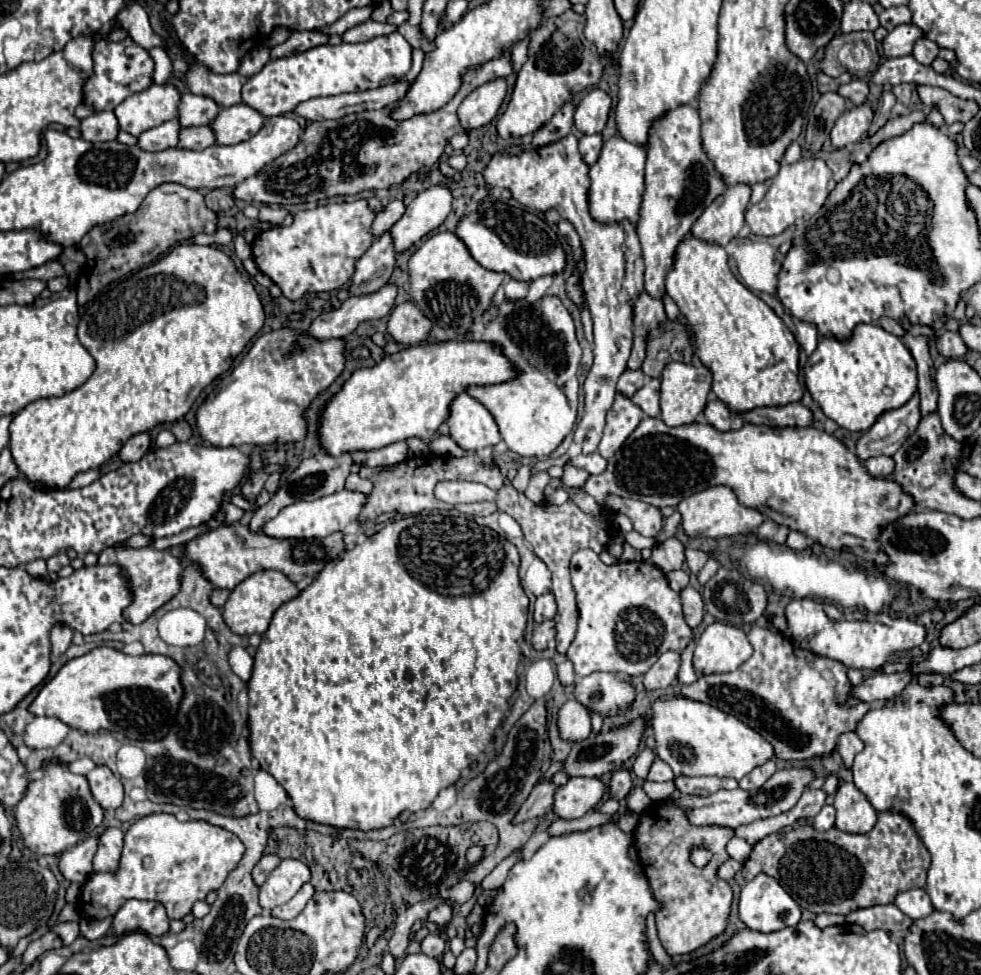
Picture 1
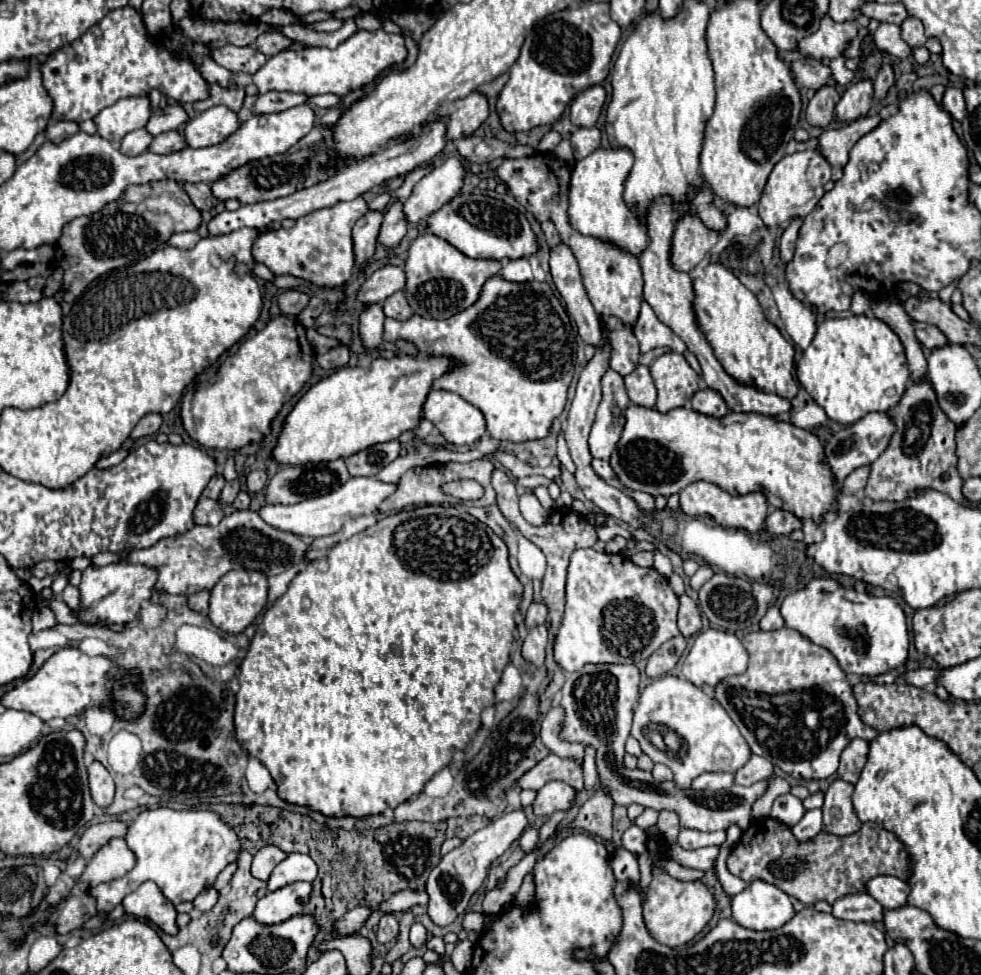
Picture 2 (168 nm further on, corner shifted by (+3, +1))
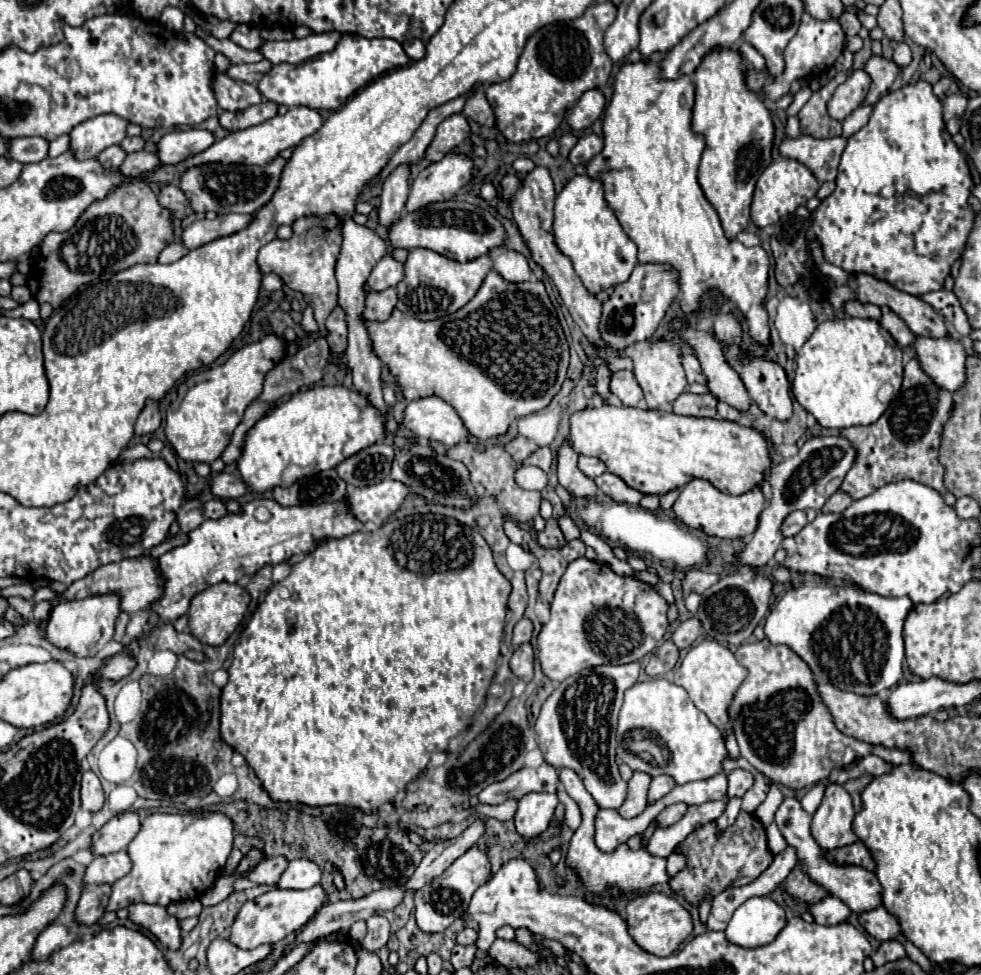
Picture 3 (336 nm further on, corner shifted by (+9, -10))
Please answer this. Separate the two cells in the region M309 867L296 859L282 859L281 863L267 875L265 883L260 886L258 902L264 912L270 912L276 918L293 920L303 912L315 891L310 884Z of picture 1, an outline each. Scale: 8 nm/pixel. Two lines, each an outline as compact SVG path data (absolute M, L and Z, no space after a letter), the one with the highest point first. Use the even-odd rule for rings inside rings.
M282 859L281 863L267 875L260 886L258 902L264 912L270 912L277 906L289 902L301 886L310 882L309 867L296 859Z
M306 882L289 902L285 902L282 906L273 908L270 914L273 914L276 918L282 918L283 920L293 920L293 918L296 918L303 912L315 891L310 882Z

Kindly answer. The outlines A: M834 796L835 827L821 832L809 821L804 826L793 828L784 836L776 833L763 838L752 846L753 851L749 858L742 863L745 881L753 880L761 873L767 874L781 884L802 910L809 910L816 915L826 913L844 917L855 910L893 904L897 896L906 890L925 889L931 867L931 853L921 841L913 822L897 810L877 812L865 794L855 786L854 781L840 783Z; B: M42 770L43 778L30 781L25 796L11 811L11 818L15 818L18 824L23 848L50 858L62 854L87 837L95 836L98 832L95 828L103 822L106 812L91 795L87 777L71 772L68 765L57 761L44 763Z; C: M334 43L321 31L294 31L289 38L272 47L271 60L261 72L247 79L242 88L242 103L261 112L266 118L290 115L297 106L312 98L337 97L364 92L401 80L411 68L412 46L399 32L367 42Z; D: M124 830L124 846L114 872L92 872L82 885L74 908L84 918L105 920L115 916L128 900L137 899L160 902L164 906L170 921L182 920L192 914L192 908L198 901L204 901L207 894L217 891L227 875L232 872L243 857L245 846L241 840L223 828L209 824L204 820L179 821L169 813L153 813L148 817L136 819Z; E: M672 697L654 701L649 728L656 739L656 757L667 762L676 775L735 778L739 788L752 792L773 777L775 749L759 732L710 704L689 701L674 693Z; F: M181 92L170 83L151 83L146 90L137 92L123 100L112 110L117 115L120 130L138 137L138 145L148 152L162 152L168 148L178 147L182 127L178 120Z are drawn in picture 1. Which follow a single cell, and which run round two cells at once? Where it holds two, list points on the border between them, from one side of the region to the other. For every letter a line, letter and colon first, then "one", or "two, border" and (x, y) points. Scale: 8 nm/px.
A: two, border (878, 812), (873, 827), (864, 833), (851, 833), (835, 827)
B: one
C: two, border (331, 42), (316, 45), (291, 55), (271, 59)
D: one
E: two, border (774, 759), (768, 759), (738, 780)
F: two, border (177, 118), (162, 121), (158, 125), (146, 129), (138, 137)

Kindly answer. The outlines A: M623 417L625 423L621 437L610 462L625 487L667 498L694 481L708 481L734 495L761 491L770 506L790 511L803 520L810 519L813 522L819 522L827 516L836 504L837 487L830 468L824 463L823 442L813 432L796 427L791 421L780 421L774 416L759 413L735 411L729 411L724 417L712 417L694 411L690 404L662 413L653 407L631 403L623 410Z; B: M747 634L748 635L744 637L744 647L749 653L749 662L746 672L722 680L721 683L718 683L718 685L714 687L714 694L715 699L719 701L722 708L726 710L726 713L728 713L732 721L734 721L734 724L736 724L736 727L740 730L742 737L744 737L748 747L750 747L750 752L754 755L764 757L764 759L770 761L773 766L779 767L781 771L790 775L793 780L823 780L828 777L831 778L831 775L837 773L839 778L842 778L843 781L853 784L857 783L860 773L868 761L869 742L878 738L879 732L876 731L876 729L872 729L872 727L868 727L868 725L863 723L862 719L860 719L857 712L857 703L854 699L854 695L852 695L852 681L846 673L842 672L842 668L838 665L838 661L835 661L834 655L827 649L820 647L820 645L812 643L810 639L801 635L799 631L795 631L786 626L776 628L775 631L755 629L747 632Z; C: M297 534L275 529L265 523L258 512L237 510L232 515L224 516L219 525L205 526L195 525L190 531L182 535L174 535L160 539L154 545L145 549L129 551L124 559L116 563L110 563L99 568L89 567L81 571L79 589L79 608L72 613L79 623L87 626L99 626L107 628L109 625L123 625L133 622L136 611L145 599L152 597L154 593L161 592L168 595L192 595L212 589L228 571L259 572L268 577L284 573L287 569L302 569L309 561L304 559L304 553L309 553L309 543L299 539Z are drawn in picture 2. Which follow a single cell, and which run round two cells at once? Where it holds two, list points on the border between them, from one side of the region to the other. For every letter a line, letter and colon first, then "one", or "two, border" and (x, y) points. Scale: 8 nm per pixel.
A: one
B: two, border (868, 742), (859, 737), (854, 738), (840, 753), (837, 772)
C: two, border (120, 561), (151, 566), (157, 573), (152, 589), (154, 592)

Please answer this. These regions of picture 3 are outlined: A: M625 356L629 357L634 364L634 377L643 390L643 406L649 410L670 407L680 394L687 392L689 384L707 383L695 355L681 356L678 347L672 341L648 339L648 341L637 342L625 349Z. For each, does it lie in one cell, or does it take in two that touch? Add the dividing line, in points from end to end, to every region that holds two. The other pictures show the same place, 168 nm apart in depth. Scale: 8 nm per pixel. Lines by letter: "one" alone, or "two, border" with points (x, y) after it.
A: two, border (681, 356), (681, 366), (689, 383)

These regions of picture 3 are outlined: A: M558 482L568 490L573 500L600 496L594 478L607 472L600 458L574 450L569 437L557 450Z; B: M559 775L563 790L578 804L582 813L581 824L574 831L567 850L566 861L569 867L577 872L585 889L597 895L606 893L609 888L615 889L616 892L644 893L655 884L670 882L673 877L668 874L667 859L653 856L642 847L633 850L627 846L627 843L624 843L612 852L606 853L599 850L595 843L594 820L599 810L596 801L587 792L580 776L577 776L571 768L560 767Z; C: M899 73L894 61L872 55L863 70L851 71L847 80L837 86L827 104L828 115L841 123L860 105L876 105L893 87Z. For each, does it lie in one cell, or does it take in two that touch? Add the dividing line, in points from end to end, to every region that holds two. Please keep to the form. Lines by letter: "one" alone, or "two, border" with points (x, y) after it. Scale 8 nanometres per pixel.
A: two, border (580, 453), (577, 457), (577, 467), (592, 479)
B: one
C: two, border (863, 70), (869, 75), (870, 79), (870, 85), (863, 99), (863, 104)

